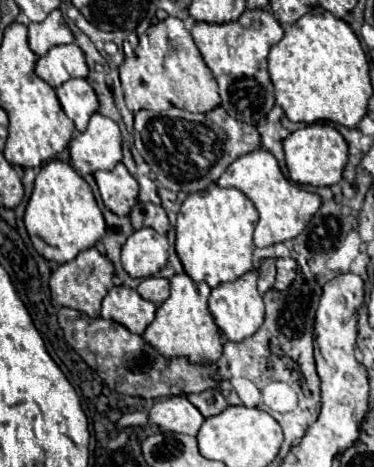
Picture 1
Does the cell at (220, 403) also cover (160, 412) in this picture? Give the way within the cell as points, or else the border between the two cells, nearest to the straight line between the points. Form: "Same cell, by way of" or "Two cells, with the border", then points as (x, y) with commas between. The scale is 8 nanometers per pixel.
Two cells, with the border (187, 396), (187, 399), (189, 399), (189, 401), (193, 405), (195, 405), (197, 409), (199, 409), (201, 415), (203, 415), (203, 417), (206, 418)

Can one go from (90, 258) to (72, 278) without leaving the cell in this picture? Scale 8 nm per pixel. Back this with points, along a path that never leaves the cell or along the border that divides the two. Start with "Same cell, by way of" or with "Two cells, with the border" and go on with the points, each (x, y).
Same cell, by way of (84, 271)

